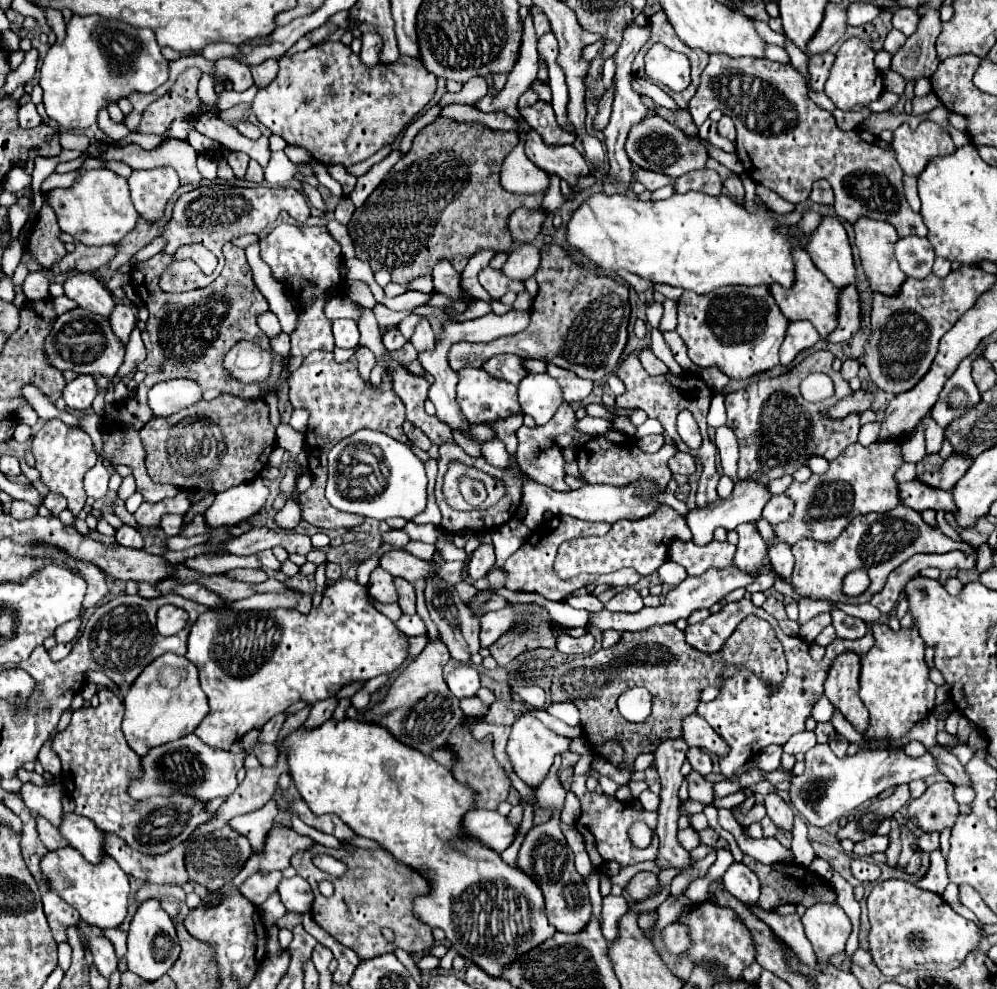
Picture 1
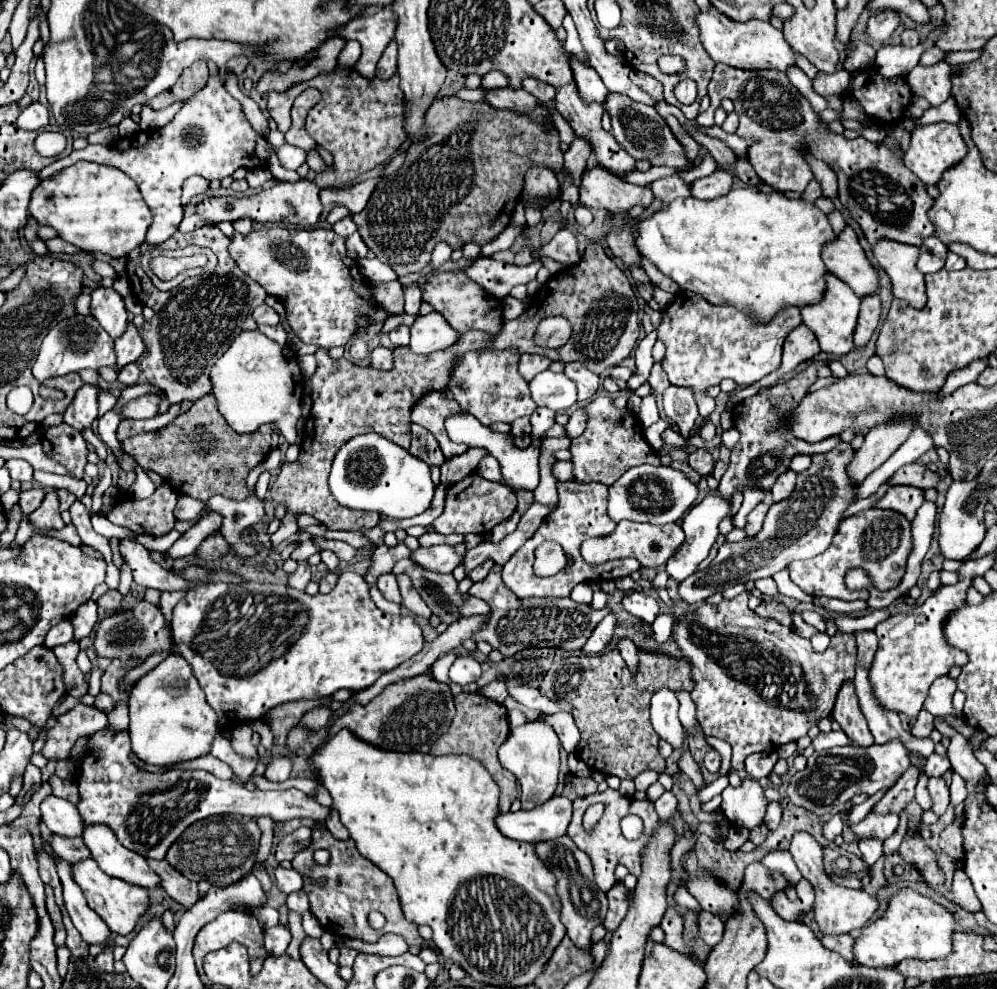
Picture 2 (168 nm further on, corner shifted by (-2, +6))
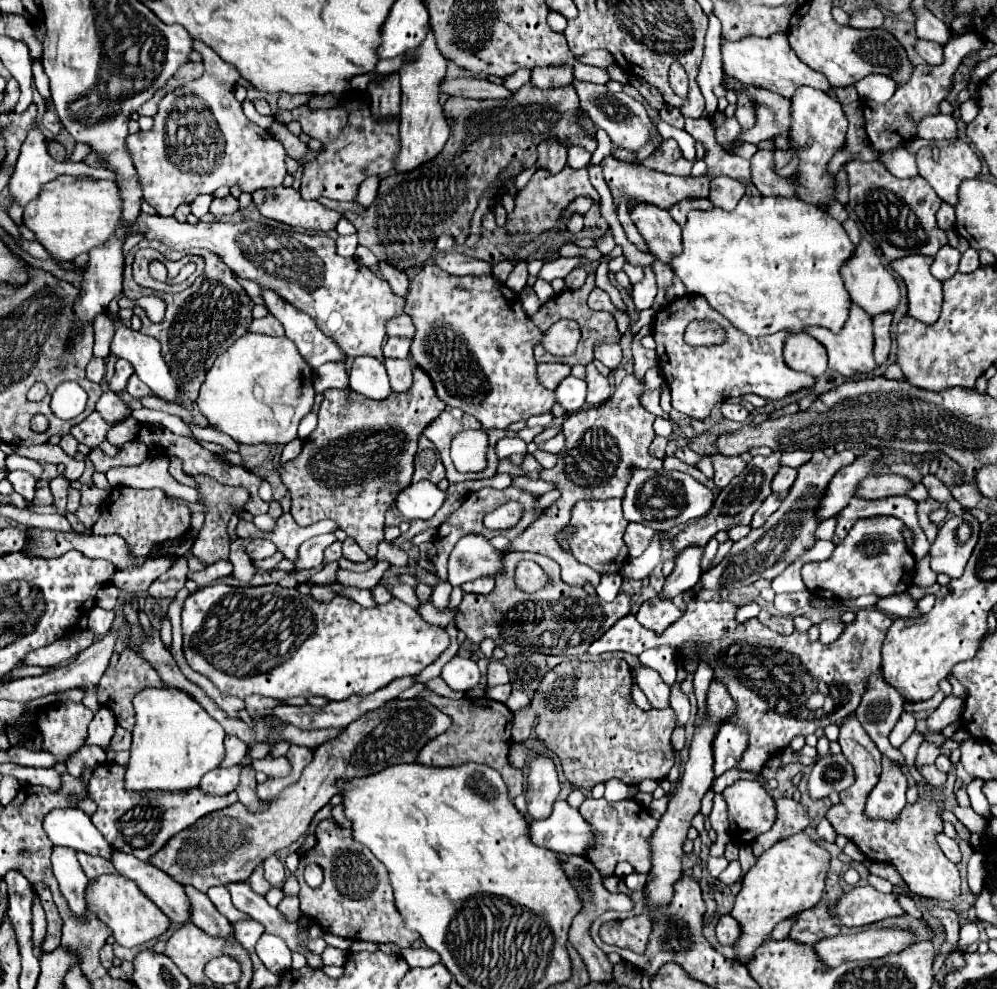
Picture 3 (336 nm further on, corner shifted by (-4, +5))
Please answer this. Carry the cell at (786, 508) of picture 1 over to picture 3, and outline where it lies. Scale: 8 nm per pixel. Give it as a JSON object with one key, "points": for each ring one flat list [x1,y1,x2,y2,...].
{"points":[[781,466,781,468,777,470,777,474,775,474,773,482,771,482,773,492,775,492,775,494,785,494,785,492,793,486,795,478,797,478,797,470,795,470,795,468]]}

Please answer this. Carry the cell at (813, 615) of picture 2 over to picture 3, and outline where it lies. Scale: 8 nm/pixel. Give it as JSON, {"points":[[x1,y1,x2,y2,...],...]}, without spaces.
{"points":[[827,618,819,626,821,626,821,636,819,636,821,644,835,642,843,634,843,630,845,630,845,622,841,618]]}

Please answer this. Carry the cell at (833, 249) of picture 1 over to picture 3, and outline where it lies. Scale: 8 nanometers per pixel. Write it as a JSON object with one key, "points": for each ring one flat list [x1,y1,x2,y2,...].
{"points":[[861,240,855,256,841,268,841,276,845,280,845,288,851,294,853,304,861,306,867,314,877,316,883,312,895,312,895,308,899,306,899,300,901,300,899,284,893,278,893,274,881,264,875,248,867,240]]}

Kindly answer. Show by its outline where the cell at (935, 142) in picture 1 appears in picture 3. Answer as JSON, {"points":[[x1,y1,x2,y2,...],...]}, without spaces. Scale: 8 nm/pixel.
{"points":[[959,138,953,142,935,142,935,146,939,146,939,158,933,158,931,148,917,152,919,176,929,182,943,202,955,206,961,182,981,174,981,160,975,150]]}

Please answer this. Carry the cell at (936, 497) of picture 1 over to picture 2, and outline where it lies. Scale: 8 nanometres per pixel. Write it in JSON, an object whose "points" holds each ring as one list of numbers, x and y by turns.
{"points":[[893,485,885,497,875,505,875,507,883,507,883,509,893,509,903,513,905,517,909,517,909,521,913,521,917,509,925,503,925,491,915,489,911,485]]}

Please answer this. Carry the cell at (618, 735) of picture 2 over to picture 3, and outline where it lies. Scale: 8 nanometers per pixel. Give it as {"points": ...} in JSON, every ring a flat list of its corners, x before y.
{"points":[[617,658,597,662,561,662,541,680,529,704,535,710,539,722,537,738,545,744,549,752,553,752,561,760,563,774,575,788,593,790,595,784,603,784,611,778,617,778,629,786,637,786,645,778,663,780,675,764,673,746,669,742,676,725,675,712,671,708,648,711,637,708,630,695,631,689,628,689,631,684,631,669,625,660]]}

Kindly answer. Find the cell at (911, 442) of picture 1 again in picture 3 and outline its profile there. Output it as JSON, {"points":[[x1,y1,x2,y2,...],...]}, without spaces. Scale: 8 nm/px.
{"points":[[837,517,824,520,815,532,816,540,831,540,835,532,835,526,837,524]]}

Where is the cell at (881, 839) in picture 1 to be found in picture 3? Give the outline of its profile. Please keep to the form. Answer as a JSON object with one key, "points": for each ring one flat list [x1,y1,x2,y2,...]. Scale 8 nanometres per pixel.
{"points":[[883,756,883,772,879,784,873,788,867,800,867,814,871,818,897,818,897,814,905,808,905,790,907,778,901,772,901,766,893,764,891,758]]}

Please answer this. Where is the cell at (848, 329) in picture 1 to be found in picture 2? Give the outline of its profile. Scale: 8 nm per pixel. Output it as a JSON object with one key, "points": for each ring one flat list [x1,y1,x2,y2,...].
{"points":[[867,295,861,299,861,309,859,309,859,319,857,319,857,327,853,333,853,341,855,345,865,345,877,323,879,323,879,315,881,315,881,301,877,295]]}

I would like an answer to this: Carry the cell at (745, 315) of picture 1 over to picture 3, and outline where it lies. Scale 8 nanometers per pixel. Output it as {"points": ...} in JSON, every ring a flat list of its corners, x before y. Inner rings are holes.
{"points":[[687,294,679,300,667,304,661,312,657,312,653,324,653,338,657,342,659,370,663,372,669,388,671,388,671,406,691,418,707,418,713,404,723,402,731,396,757,394,767,400,781,400,799,390,813,388,815,378,809,374,801,374,785,366,783,362,783,342,787,334,771,334,765,338,751,338,737,330,725,316,713,310,705,298,697,294],[691,320,713,320,719,322,725,332,725,344,717,348,693,348,683,344,683,332]]}

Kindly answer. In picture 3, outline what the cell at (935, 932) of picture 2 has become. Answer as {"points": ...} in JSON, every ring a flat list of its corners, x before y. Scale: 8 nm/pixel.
{"points":[[861,930,821,938,813,944,813,952,821,962,835,968,849,960,871,960,895,954,911,944,913,934,905,930]]}

